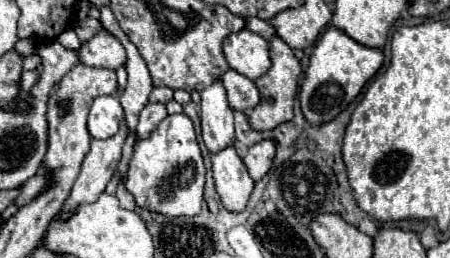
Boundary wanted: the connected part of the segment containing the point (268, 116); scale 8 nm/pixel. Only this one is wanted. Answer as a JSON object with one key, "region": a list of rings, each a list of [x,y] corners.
{"region":[[[279,37],[271,39],[271,43],[269,43],[269,55],[271,55],[271,67],[269,67],[269,71],[255,81],[259,93],[261,93],[261,101],[247,115],[249,125],[251,125],[253,131],[271,131],[277,125],[287,123],[287,121],[293,119],[293,103],[295,103],[295,93],[297,93],[299,75],[301,75],[299,59],[293,55],[293,51]]]}

